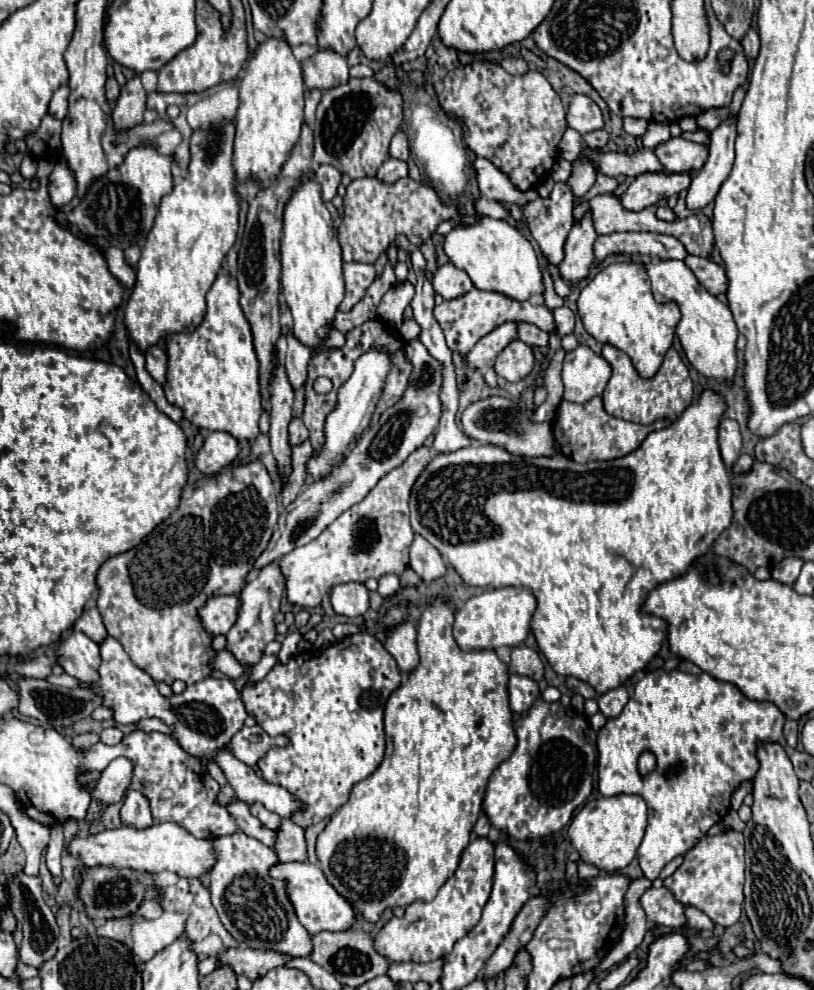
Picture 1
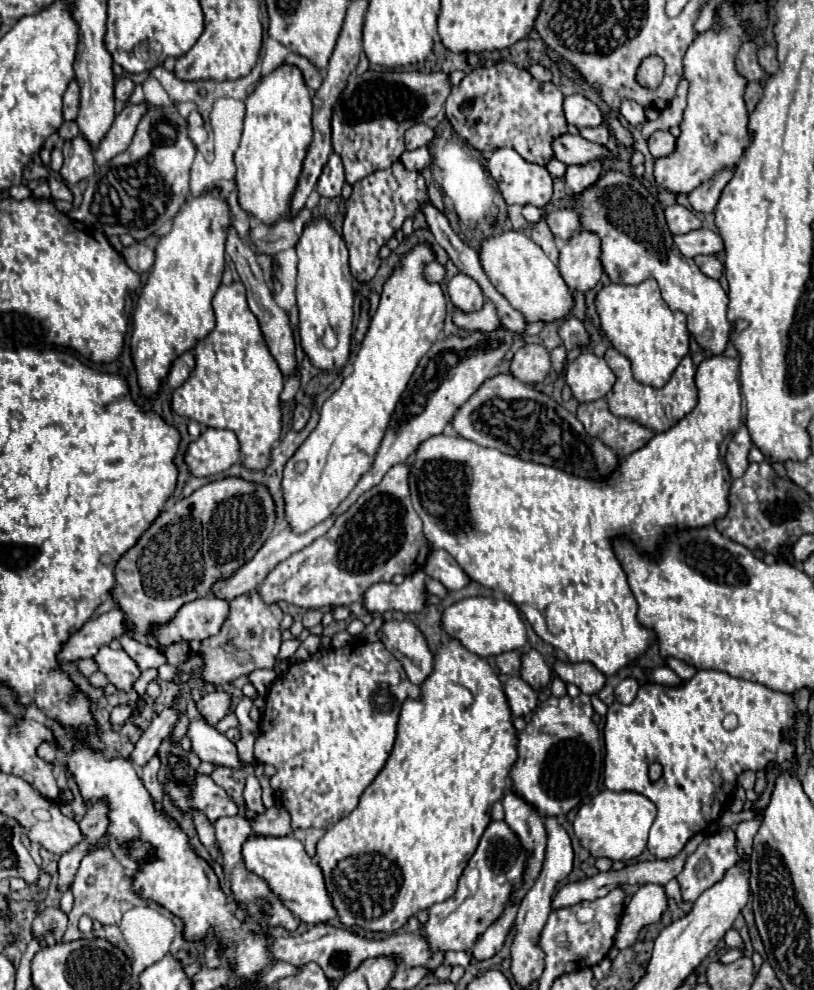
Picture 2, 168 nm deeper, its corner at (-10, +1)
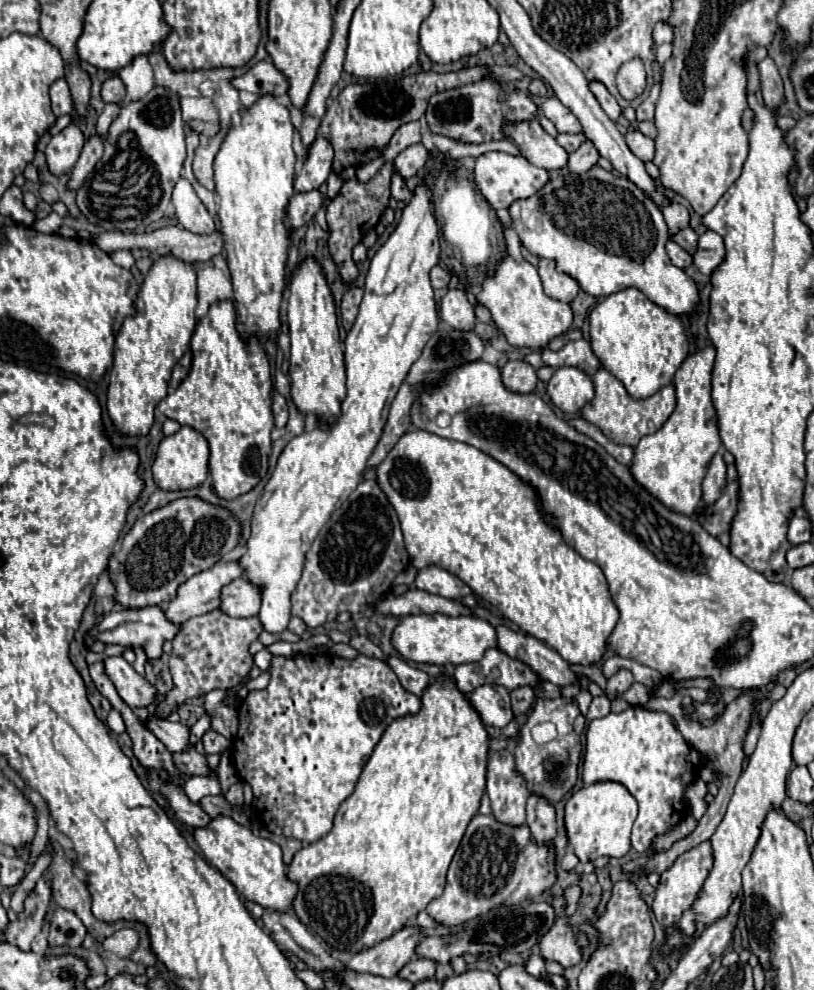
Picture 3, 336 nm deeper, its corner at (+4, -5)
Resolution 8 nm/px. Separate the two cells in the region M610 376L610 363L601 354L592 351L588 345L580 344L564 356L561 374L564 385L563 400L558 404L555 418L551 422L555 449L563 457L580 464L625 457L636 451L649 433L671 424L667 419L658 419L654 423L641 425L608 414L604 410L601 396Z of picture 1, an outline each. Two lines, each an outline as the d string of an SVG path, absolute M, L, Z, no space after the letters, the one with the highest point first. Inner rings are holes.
M580 344L564 356L561 374L563 399L582 404L602 396L610 376L610 363L588 345Z
M601 396L593 397L590 401L582 404L563 399L558 404L555 418L551 422L554 446L557 452L580 464L625 457L628 453L636 451L649 433L669 427L670 424L671 422L668 422L667 419L658 419L654 423L641 425L641 423L633 423L633 421L614 417L604 410Z

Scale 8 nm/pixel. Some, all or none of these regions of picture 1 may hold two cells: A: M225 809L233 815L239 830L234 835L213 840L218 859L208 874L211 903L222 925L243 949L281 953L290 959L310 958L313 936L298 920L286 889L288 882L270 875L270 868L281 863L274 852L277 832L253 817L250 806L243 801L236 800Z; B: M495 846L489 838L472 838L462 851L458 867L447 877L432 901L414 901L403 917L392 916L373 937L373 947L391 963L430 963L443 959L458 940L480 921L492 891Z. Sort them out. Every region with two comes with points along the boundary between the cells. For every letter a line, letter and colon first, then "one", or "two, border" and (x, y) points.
A: two, border (238, 830), (242, 830), (248, 836), (259, 840), (273, 850)
B: one

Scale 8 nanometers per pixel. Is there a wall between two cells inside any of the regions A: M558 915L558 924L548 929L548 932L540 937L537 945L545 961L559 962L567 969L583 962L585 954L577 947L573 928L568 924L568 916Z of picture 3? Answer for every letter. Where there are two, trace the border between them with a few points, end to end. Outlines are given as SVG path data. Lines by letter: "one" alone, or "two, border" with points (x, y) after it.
A: one

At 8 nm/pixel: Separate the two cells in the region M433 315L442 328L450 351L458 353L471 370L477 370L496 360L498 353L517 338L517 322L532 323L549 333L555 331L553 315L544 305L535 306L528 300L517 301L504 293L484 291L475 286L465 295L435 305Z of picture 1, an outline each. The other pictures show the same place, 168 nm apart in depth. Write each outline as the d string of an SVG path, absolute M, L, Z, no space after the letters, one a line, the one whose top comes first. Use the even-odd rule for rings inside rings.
M475 286L465 295L445 300L440 305L435 305L433 315L435 321L442 328L446 344L448 344L450 351L458 353L463 359L478 344L478 340L482 339L484 335L488 335L490 331L493 331L505 321L532 323L533 325L537 325L542 331L549 333L555 331L553 315L544 305L535 306L528 300L517 301L504 295L504 293L484 291L477 289Z
M505 321L502 325L490 331L488 335L484 335L478 340L478 344L474 346L464 361L471 370L482 368L489 362L494 362L498 353L504 349L511 341L518 336L518 325L516 321Z

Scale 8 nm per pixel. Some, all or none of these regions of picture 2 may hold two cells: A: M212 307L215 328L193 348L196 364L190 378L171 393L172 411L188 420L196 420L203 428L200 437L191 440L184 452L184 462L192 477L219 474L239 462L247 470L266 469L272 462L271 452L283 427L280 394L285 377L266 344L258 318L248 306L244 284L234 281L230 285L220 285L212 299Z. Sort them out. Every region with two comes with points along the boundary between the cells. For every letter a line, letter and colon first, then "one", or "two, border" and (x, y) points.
A: two, border (203, 428), (209, 426), (230, 430), (235, 435), (239, 444), (240, 461)

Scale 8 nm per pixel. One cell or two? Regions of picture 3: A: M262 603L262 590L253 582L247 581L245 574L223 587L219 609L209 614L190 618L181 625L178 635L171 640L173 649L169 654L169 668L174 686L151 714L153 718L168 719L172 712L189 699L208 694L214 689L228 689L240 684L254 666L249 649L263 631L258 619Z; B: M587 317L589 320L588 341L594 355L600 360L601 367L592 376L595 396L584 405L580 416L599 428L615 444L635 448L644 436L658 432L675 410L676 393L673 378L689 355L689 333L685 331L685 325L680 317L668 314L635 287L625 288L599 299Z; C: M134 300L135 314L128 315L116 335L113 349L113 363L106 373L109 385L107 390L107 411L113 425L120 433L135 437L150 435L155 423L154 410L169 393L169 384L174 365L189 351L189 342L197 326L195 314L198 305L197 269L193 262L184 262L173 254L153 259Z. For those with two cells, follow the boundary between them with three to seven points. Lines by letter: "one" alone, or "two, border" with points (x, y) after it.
A: two, border (219, 609), (232, 617), (256, 615)
B: two, border (601, 367), (605, 367), (636, 399), (647, 397), (660, 387), (670, 382), (672, 383)
C: one

